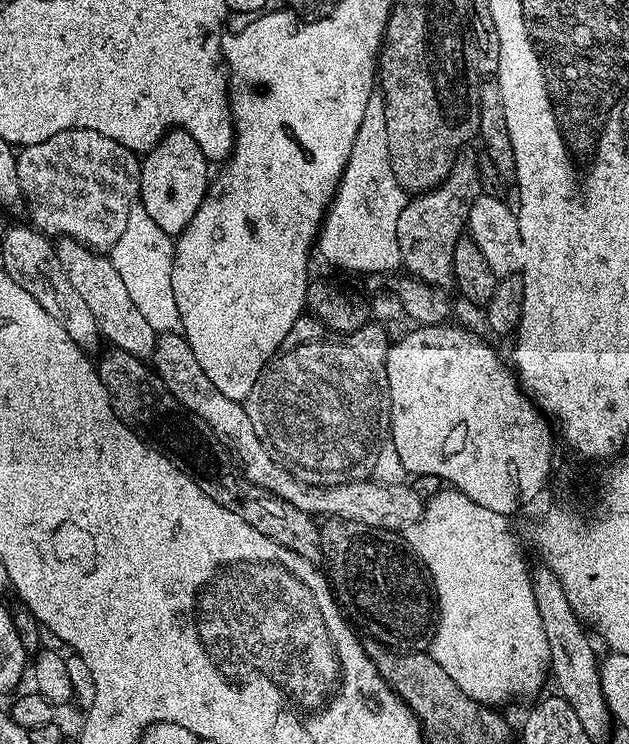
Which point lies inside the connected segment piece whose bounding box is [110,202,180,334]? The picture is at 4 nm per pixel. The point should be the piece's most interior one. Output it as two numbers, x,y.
143,255

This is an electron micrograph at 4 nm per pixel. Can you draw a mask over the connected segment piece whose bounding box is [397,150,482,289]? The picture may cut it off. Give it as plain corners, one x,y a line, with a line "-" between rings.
461,152
447,178
429,192
413,195
398,217
398,249
403,267
408,267
407,275
435,284
437,288
447,289
453,283
454,246
458,246
458,238
465,235
470,210
482,195
476,156
470,153

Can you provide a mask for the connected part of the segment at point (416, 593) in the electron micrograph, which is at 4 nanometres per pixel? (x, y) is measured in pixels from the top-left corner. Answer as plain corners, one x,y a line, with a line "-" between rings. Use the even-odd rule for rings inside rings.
328,518
319,525
320,556
323,567
334,589
337,601
346,609
347,615
357,625
361,624
377,645
389,650
402,652
422,652
432,647
436,636
438,605
432,586
432,578
422,570
411,548
395,532
384,532
381,528
371,528
362,522
343,518

